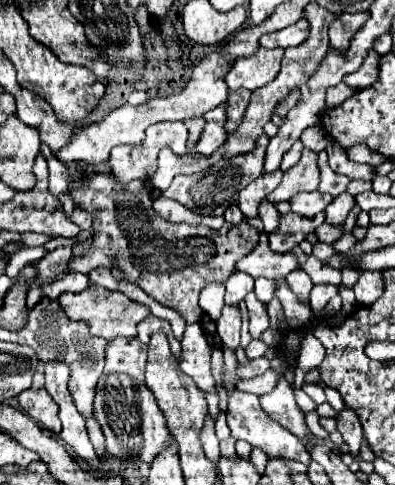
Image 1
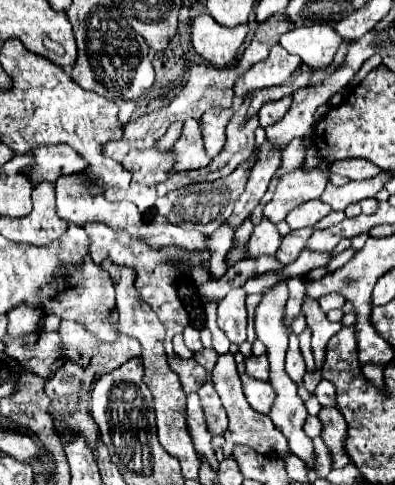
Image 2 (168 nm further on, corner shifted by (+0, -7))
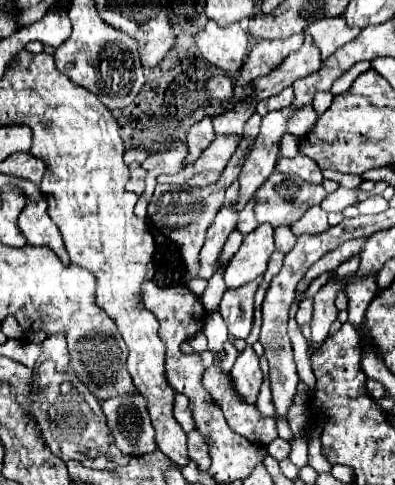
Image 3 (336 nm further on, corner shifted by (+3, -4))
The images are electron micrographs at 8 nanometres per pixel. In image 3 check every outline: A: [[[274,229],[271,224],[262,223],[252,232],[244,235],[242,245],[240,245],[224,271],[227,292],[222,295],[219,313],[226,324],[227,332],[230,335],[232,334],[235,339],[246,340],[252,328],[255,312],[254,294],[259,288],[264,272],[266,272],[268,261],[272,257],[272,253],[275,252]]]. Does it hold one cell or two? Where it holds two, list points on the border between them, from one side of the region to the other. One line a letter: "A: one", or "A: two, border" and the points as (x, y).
A: two, border (260, 278), (254, 278), (244, 285), (227, 289)

